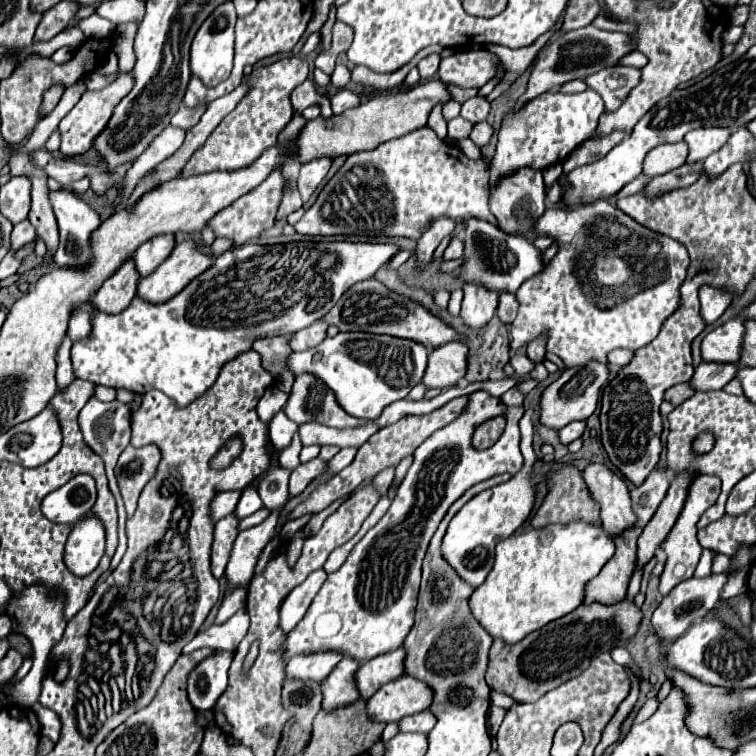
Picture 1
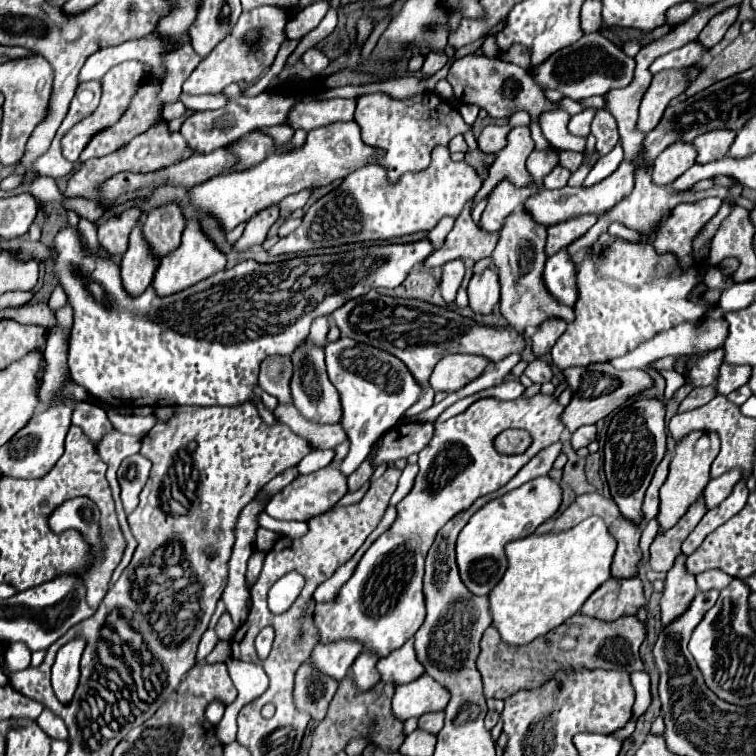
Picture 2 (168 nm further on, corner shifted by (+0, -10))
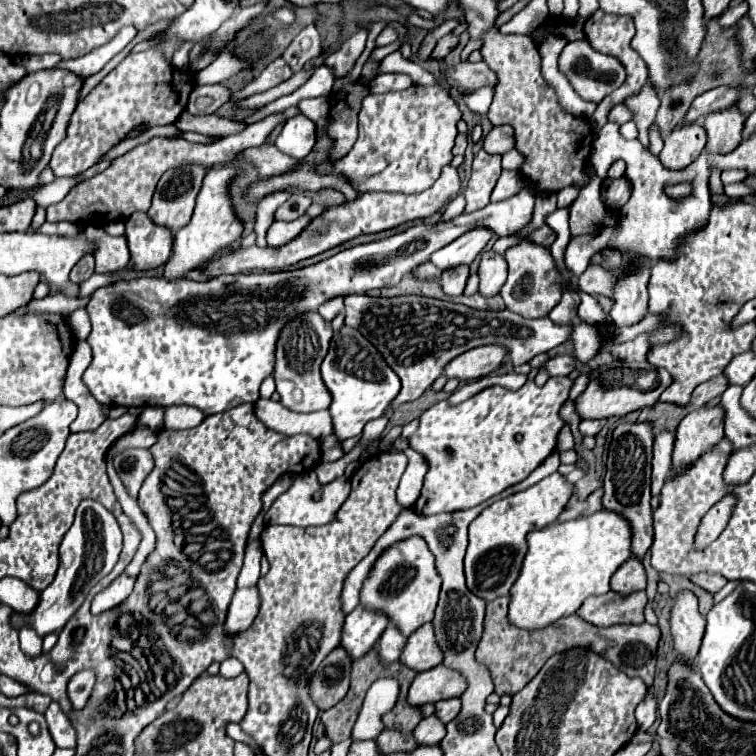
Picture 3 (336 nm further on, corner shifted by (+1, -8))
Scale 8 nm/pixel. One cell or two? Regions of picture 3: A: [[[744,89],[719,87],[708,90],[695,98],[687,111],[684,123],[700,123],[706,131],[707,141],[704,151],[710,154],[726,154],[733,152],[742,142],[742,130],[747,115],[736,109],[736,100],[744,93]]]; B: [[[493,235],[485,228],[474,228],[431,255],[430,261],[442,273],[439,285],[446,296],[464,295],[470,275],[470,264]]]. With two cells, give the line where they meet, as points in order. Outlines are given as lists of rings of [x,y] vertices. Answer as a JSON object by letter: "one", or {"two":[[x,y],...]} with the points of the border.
{"A":{"two":[[735,107],[725,107],[712,111],[703,119],[702,123]]},"B":{"two":[[469,265],[464,264],[441,272]]}}

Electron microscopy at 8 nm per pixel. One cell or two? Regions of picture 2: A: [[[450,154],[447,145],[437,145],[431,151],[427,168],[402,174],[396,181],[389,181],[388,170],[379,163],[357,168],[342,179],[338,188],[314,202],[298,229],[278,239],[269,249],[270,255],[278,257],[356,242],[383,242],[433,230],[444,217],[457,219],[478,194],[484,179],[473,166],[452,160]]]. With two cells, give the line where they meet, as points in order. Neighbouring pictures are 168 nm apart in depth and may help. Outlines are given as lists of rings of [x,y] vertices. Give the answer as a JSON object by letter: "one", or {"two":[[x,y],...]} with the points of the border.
{"A":"one"}

